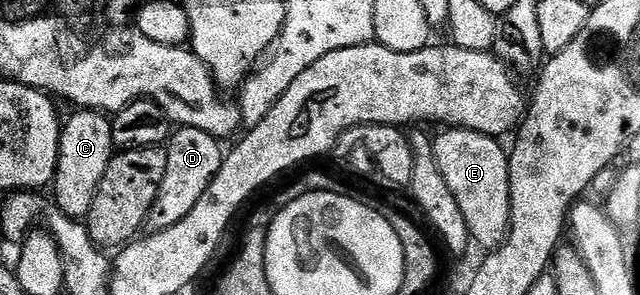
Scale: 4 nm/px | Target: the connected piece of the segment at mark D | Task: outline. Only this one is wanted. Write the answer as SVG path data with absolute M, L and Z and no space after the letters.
M180 127L173 130L166 150L166 173L160 182L158 193L154 197L154 205L148 213L147 226L152 231L170 229L170 225L178 225L194 205L198 205L202 193L206 193L206 185L214 181L218 169L222 165L226 151L221 140L215 139L210 133L202 133L202 129Z

